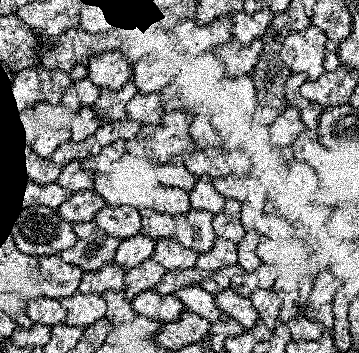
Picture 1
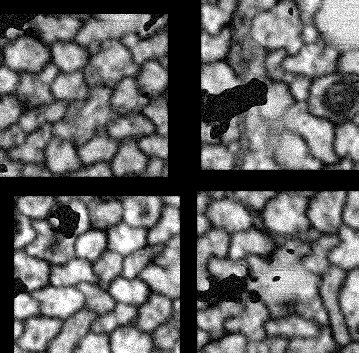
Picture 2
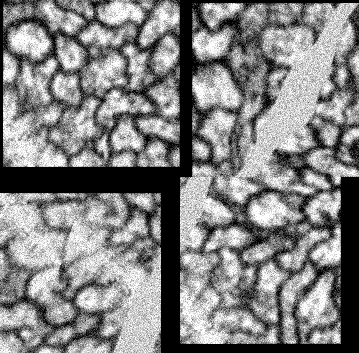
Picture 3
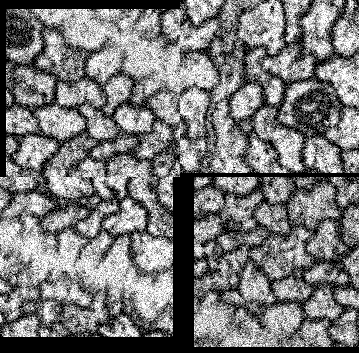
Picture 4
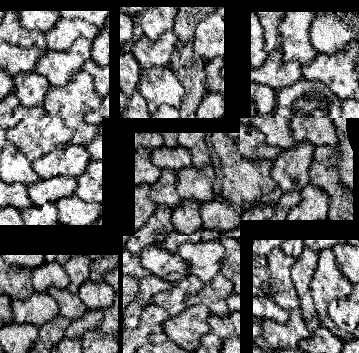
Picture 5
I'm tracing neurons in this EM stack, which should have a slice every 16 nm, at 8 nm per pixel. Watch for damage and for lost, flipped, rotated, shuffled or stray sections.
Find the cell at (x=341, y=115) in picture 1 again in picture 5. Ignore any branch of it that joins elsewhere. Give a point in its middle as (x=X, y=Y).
(x=310, y=105)

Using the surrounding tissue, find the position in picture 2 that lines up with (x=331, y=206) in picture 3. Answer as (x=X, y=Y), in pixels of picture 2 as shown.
(x=331, y=208)

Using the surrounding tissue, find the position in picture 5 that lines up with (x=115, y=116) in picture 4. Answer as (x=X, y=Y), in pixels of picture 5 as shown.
(x=79, y=293)

